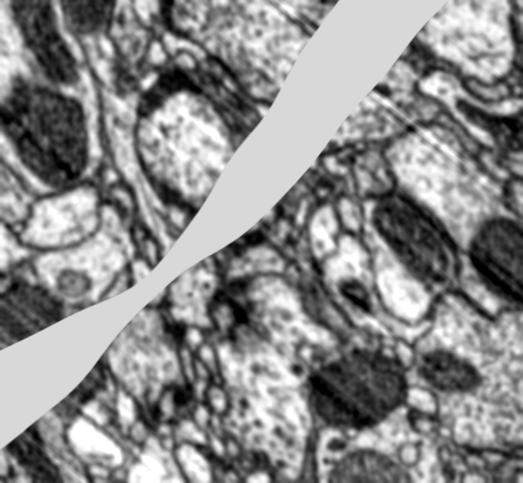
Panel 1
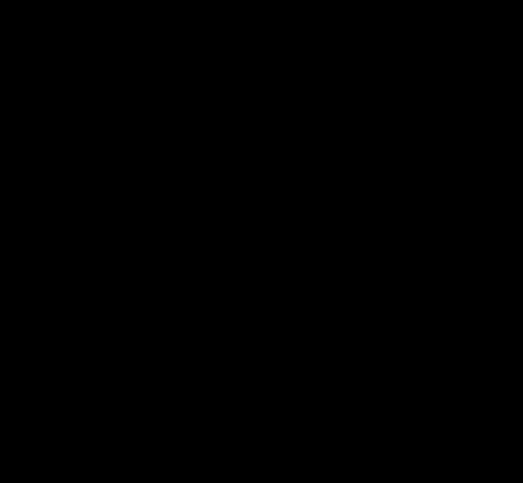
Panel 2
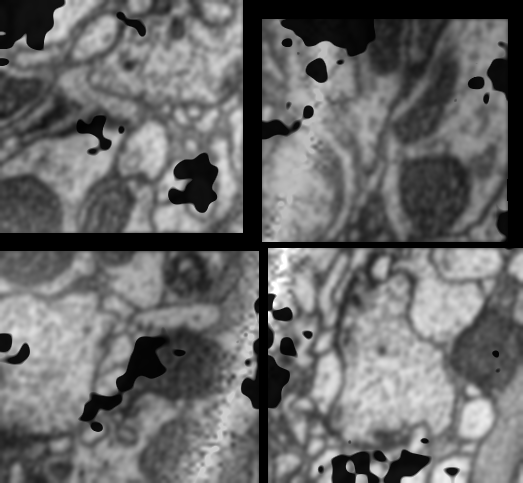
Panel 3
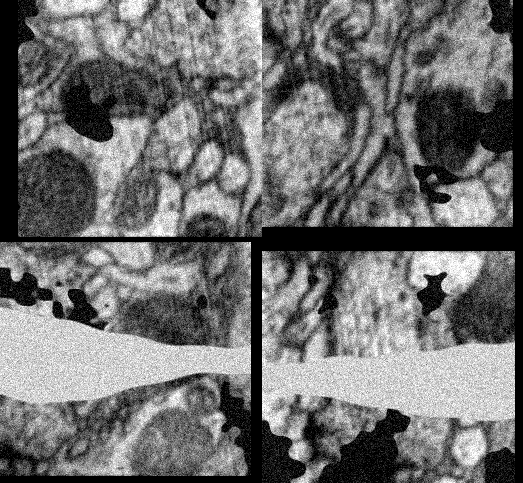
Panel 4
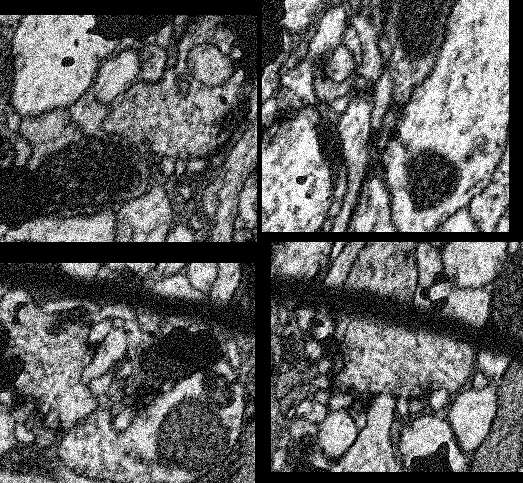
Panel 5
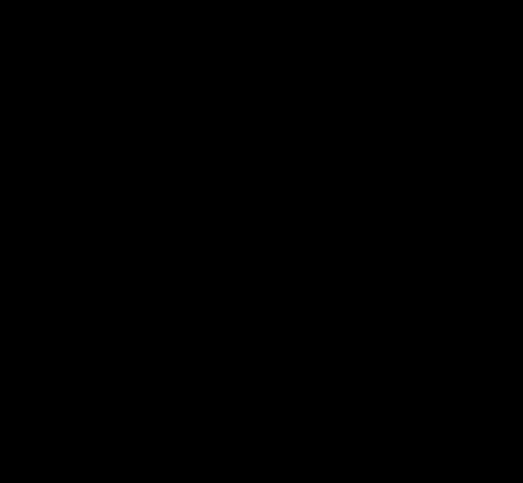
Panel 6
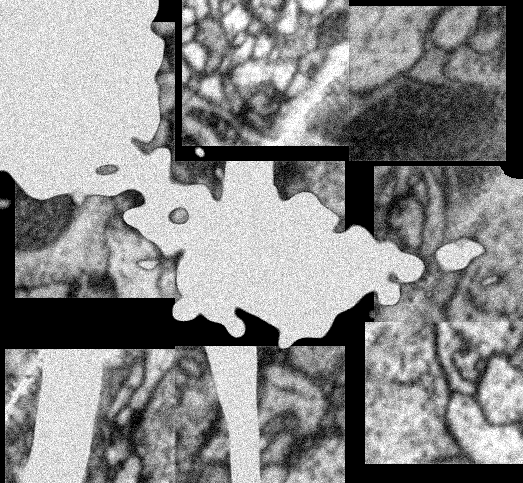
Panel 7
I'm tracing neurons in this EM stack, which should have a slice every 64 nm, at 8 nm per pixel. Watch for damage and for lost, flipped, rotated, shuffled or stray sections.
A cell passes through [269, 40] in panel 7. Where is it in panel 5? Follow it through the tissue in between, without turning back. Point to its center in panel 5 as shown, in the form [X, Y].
[98, 386]

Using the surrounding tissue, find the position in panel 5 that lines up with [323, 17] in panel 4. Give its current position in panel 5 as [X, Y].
[309, 55]

